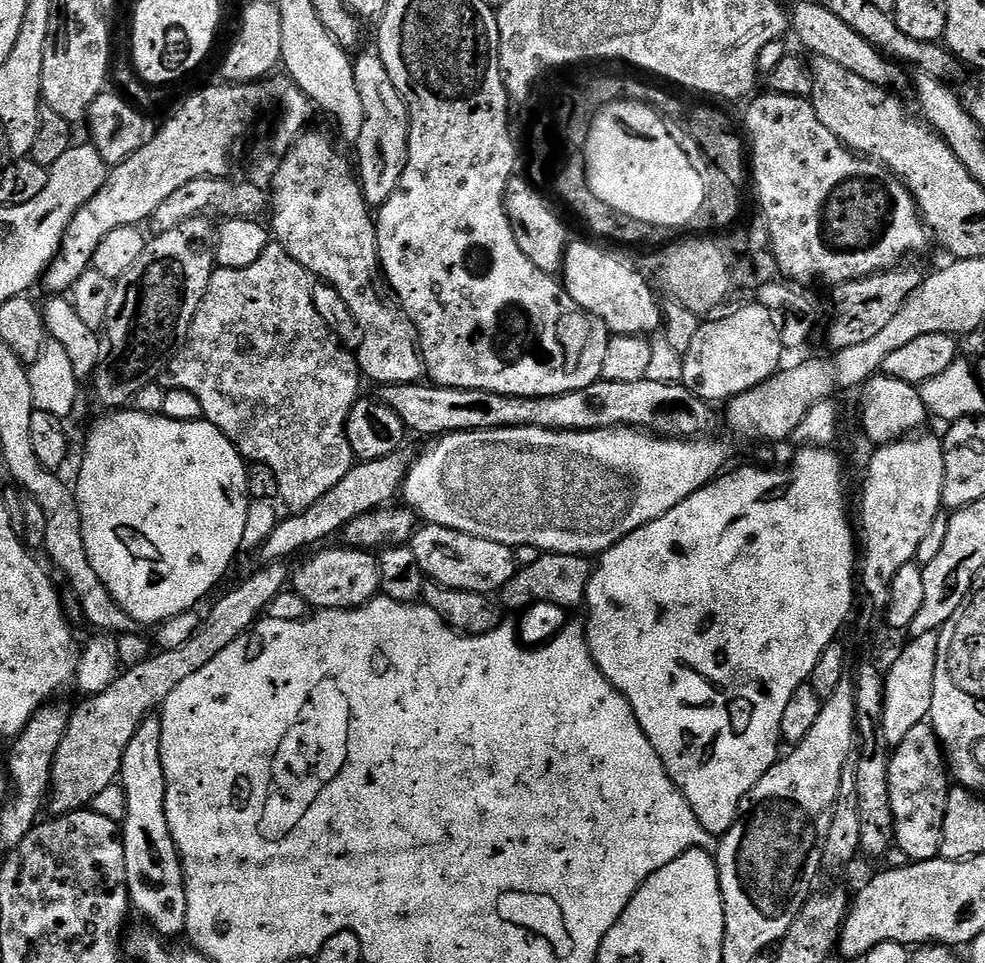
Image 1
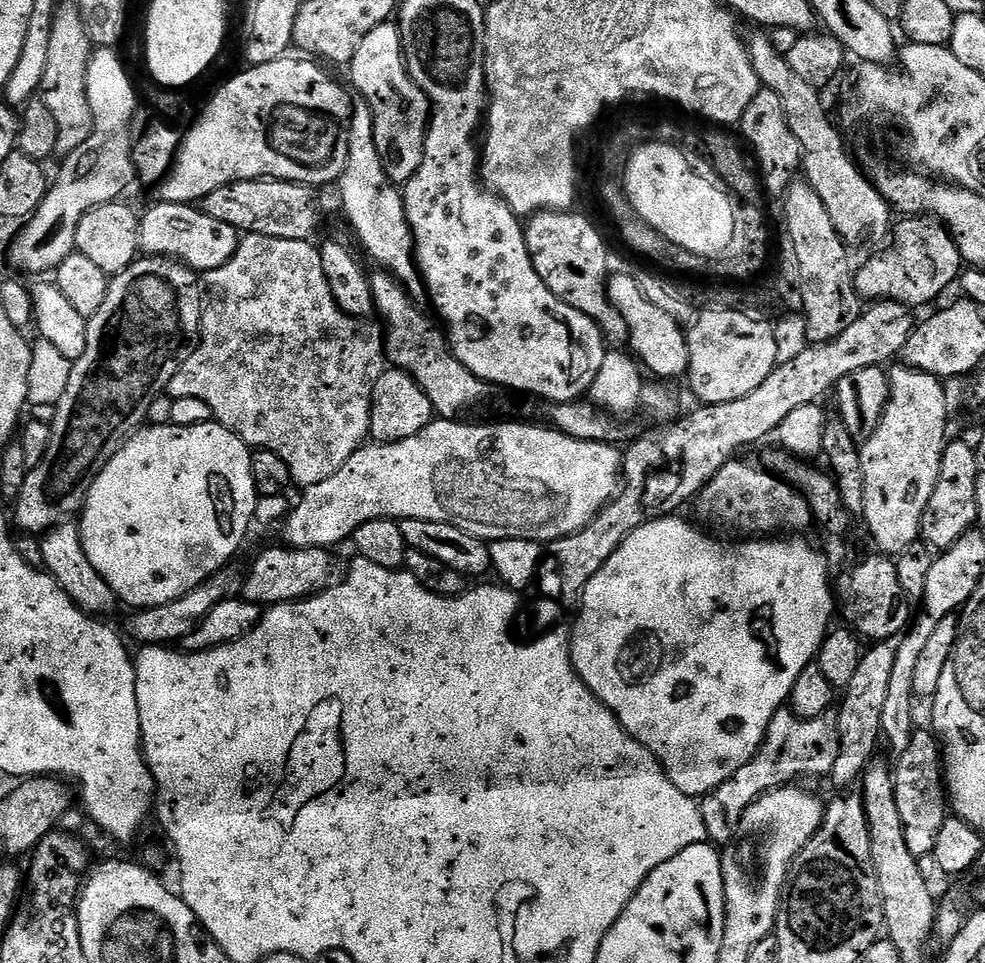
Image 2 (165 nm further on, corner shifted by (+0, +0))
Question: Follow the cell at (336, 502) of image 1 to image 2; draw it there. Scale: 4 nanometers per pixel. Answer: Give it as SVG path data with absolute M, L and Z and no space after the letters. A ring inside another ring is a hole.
M225 566L215 572L209 580L204 580L194 590L182 594L182 598L174 598L174 602L166 602L162 606L141 608L131 613L128 620L128 632L140 646L172 646L182 642L186 634L190 634L210 614L210 610L218 602L231 600L241 591L242 572L233 566Z

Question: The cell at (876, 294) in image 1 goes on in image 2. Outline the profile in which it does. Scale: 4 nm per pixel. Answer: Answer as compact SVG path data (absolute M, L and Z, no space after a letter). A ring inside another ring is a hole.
M923 216L901 219L895 225L891 244L892 248L885 247L880 250L885 252L870 257L860 269L855 269L856 292L861 301L893 300L898 304L905 304L910 310L917 310L923 304L938 299L962 275L956 237L942 226L941 221Z

